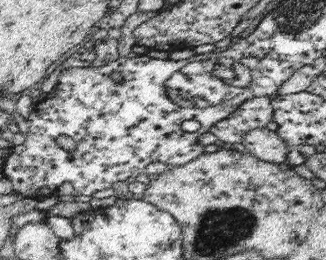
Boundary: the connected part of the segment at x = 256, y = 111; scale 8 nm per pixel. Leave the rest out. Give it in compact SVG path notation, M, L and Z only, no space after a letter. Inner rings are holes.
M253 97L244 101L226 119L210 127L220 141L224 143L241 143L246 132L264 128L273 120L273 107L268 97Z

